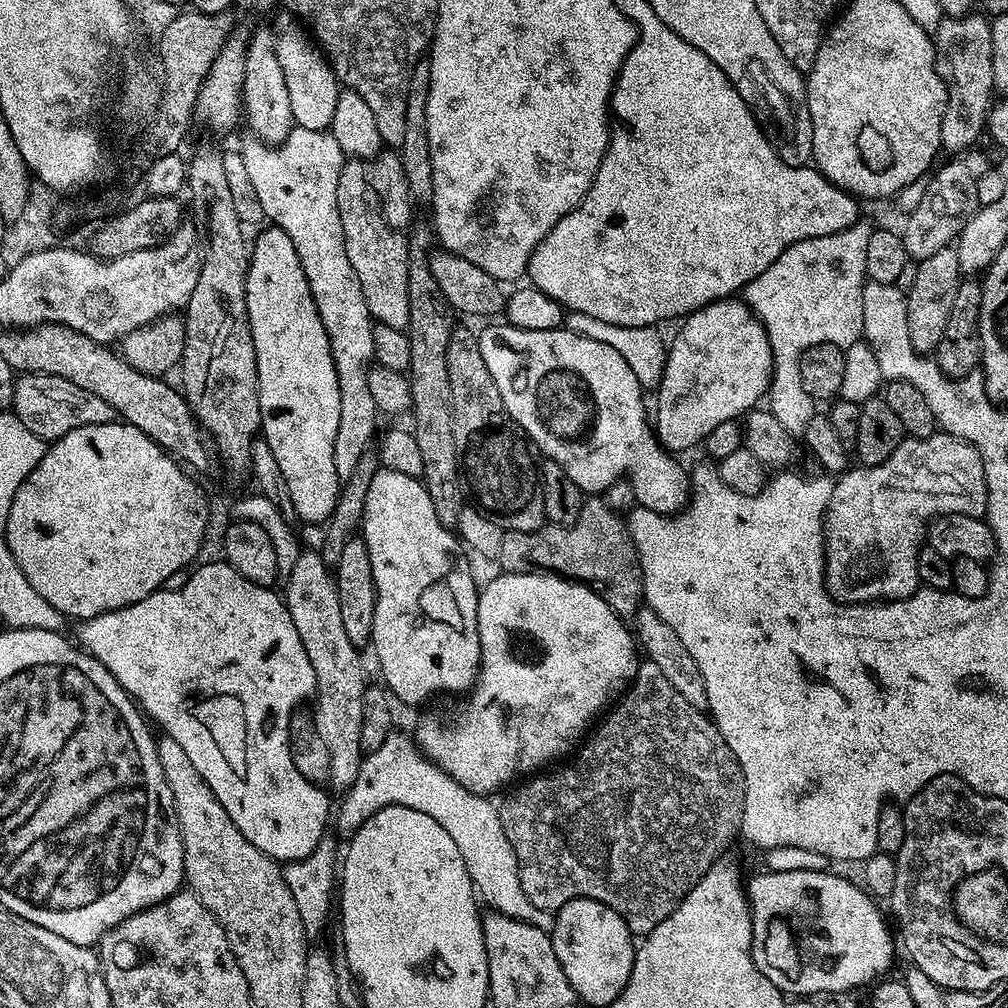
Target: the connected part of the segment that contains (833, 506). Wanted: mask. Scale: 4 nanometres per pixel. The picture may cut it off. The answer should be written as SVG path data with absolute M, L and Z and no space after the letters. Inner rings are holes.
M943 434L926 442L903 440L886 462L852 466L839 473L832 486L828 513L824 516L824 584L840 604L874 604L908 597L908 560L900 560L900 480L904 480L912 492L920 492L920 508L932 512L935 517L957 512L980 518L988 511L982 458L974 446L954 442Z

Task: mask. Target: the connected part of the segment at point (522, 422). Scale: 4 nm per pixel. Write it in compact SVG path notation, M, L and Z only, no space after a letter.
M557 326L550 330L542 330L542 334L524 334L518 333L509 328L501 327L500 332L487 333L484 341L484 349L486 350L486 362L490 362L490 374L494 374L494 383L498 385L498 394L502 394L502 402L506 402L506 414L510 414L510 418L514 418L514 422L518 422L518 426L524 433L532 439L533 444L552 444L552 440L548 440L548 436L544 436L544 432L540 432L540 424L536 424L536 412L532 412L532 408L536 408L536 380L540 380L540 388L538 390L542 396L540 398L548 398L548 400L562 400L562 396L566 394L562 388L574 388L574 382L582 382L584 386L584 394L588 398L588 414L582 426L566 426L566 436L556 436L558 440L558 454L550 454L547 459L552 462L559 462L560 468L570 478L570 482L574 482L574 486L578 486L586 494L604 494L607 489L616 480L626 479L632 484L634 494L636 495L636 503L641 507L648 507L650 510L656 511L659 516L672 516L679 513L681 509L687 505L690 499L690 472L686 467L683 468L679 464L677 457L667 449L667 437L664 435L663 425L658 419L658 412L652 409L654 398L646 390L646 386L638 378L638 370L634 370L634 366L630 366L626 354L622 354L619 350L614 350L614 346L610 346L610 342L598 342L598 338L586 338L586 334L574 334L570 330L566 330L563 326Z

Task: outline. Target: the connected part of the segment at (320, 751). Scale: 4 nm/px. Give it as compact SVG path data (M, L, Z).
M301 551L291 573L286 576L288 585L282 588L282 596L290 610L290 618L294 618L294 627L298 630L298 638L302 638L302 646L306 646L306 658L310 658L310 666L314 666L316 675L316 709L312 712L313 728L294 744L298 753L298 763L302 774L317 784L327 785L327 780L339 790L346 790L358 778L358 770L362 759L362 724L363 696L366 687L366 673L363 668L362 652L350 642L342 622L342 610L338 606L336 578L333 569L324 561L319 551Z

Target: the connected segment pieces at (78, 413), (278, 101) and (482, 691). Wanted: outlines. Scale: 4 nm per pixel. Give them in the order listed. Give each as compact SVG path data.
M21 375L16 382L12 408L22 426L38 434L45 442L61 440L70 434L70 430L82 426L113 423L118 416L110 406L106 406L106 402L102 402L102 398L90 394L90 390L82 390L82 386L74 386L74 382L66 382L66 378L61 376Z
M271 27L260 29L247 43L245 54L245 84L243 109L246 122L256 132L255 135L265 144L278 145L292 133L294 123L290 108L290 95L286 88L286 79L282 65L276 53L276 34Z
M545 571L504 572L499 575L494 577L485 588L483 585L479 589L478 638L480 639L480 674L477 676L476 683L470 692L472 700L467 702L464 712L455 725L444 724L432 718L421 719L417 723L414 732L414 739L420 745L420 751L429 760L433 760L442 771L453 776L466 790L470 790L482 797L487 797L489 794L492 794L488 792L496 792L499 788L506 787L507 784L513 783L512 785L515 785L521 778L531 777L537 770L547 769L551 765L548 763L552 759L555 761L557 758L566 755L571 748L577 747L585 739L586 733L593 727L597 717L605 711L604 703L607 702L608 696L614 695L615 692L617 694L623 693L631 685L632 679L636 676L638 663L638 655L636 656L636 650L638 654L638 644L634 639L633 633L631 631L628 633L628 628L624 625L627 623L617 616L614 609L592 588Z

